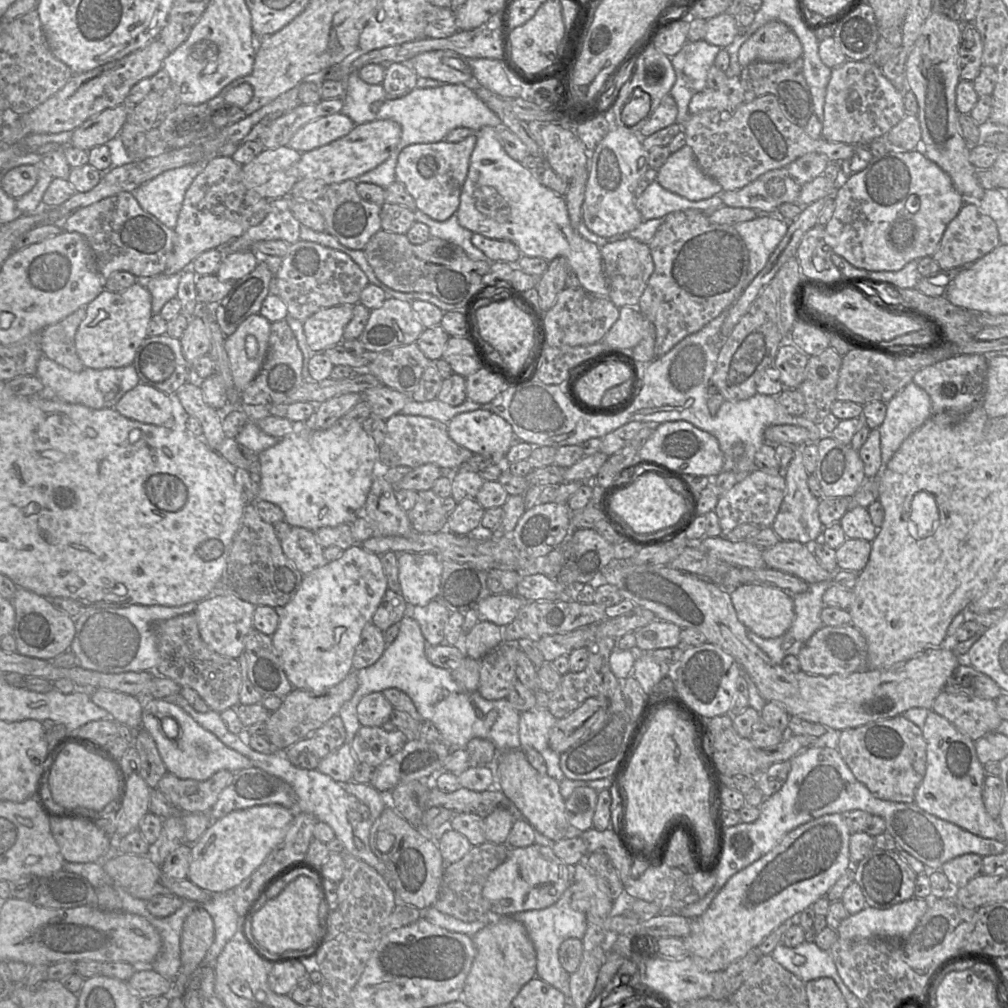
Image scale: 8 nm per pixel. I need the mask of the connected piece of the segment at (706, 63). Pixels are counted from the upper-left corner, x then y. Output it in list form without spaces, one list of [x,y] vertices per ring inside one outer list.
[[[686,42],[682,49],[671,58],[676,81],[670,95],[676,101],[678,115],[676,124],[683,127],[689,118],[688,106],[693,95],[706,88],[710,67],[722,48],[706,42]]]

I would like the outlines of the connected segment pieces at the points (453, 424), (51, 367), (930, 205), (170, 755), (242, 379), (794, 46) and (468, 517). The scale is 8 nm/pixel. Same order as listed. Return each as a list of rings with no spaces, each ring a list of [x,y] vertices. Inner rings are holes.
[[[488,410],[460,413],[448,423],[448,434],[458,445],[473,454],[491,457],[502,472],[508,472],[507,453],[515,436],[502,417]]]
[[[43,355],[38,361],[35,375],[43,383],[44,393],[64,402],[82,404],[93,409],[113,408],[126,392],[140,383],[132,364],[104,369],[84,367],[79,372],[73,372]]]
[[[918,149],[912,151],[889,151],[881,156],[873,156],[865,169],[852,173],[847,182],[837,188],[834,193],[834,200],[834,213],[829,222],[824,226],[829,237],[829,245],[835,254],[843,257],[852,266],[867,271],[899,271],[915,259],[927,256],[932,257],[938,249],[947,225],[958,215],[965,203],[965,198],[955,189],[951,177]]]
[[[144,700],[142,728],[153,737],[168,773],[178,778],[204,781],[220,770],[229,770],[236,773],[253,766],[251,760],[226,746],[181,707],[168,700]]]
[[[253,314],[225,339],[233,381],[240,394],[255,378],[265,361],[270,325],[261,314]]]
[[[772,20],[740,47],[738,60],[743,68],[753,62],[799,62],[802,54],[796,34],[781,21]]]
[[[465,499],[448,514],[446,529],[458,535],[474,535],[479,531],[485,509],[476,499]]]

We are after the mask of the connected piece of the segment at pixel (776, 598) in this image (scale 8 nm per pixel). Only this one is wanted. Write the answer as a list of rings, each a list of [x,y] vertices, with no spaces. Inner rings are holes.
[[[754,584],[739,585],[735,589],[727,589],[739,621],[758,636],[769,639],[782,636],[792,625],[795,617],[793,595],[789,592],[772,586]]]

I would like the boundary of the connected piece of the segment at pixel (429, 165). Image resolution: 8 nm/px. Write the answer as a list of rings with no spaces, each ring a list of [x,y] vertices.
[[[475,134],[450,143],[419,143],[405,147],[398,156],[395,175],[414,198],[416,207],[433,220],[443,222],[454,215],[460,203],[460,194],[466,180],[471,154],[477,142]]]

